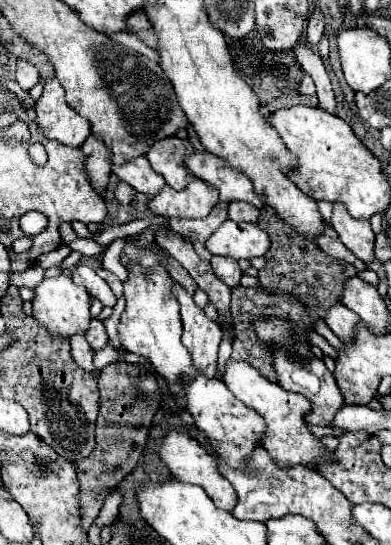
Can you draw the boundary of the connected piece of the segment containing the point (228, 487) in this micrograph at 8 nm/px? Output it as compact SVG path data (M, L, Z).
M170 430L166 434L166 438L162 440L160 448L158 448L158 456L168 464L172 476L180 482L186 482L186 484L198 484L200 488L204 488L204 492L214 500L214 504L220 508L220 510L226 510L226 512L232 512L234 506L236 506L236 490L232 488L232 484L218 472L218 462L214 456L210 456L206 452L206 448L200 446L198 440L194 440L192 436L188 434L182 434L182 432L176 432L176 430Z

